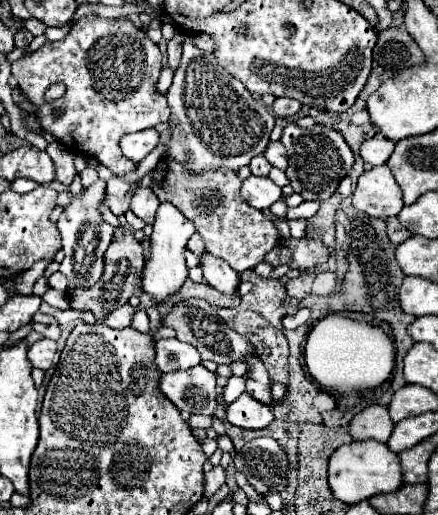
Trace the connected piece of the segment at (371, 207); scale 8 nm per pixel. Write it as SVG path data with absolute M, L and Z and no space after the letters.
M387 164L365 170L353 192L353 206L369 216L391 218L403 208L401 188Z

